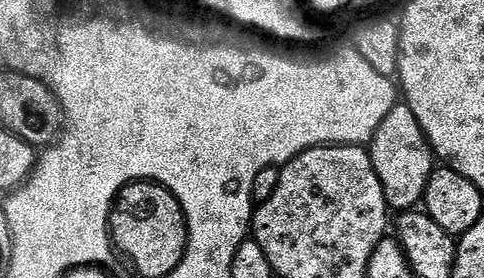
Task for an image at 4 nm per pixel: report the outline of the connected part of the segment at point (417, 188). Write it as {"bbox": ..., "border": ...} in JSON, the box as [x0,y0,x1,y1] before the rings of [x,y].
{"bbox":[369,102,437,213],"border":[[[406,102],[396,103],[395,108],[389,110],[389,114],[381,122],[381,126],[377,126],[375,137],[371,139],[369,145],[369,151],[371,161],[373,162],[373,170],[381,182],[383,193],[387,199],[388,209],[400,213],[422,205],[423,195],[429,186],[429,178],[437,167],[437,157],[435,153],[432,152],[431,143],[428,142],[427,136],[421,130],[421,126],[417,122],[413,110]]]}

